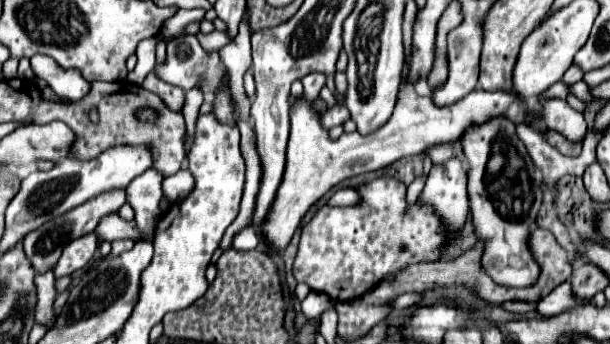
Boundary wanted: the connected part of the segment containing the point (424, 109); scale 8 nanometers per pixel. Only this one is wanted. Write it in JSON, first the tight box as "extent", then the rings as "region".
{"extent":[263,80,515,252],"region":[[[299,80],[293,82],[291,136],[287,144],[285,182],[281,182],[281,190],[277,192],[277,202],[273,204],[273,210],[269,212],[269,218],[263,224],[263,234],[269,246],[277,252],[285,250],[301,218],[331,186],[347,178],[353,178],[357,174],[381,170],[399,158],[417,156],[435,144],[453,142],[463,134],[465,126],[471,126],[473,122],[485,122],[491,116],[503,114],[509,108],[509,104],[515,102],[515,96],[511,94],[501,94],[501,92],[487,94],[483,90],[473,90],[473,94],[467,94],[465,98],[461,98],[461,102],[455,102],[445,108],[437,108],[433,106],[431,98],[419,98],[413,86],[401,84],[397,106],[385,126],[381,126],[377,132],[369,136],[361,136],[353,132],[353,134],[343,134],[339,140],[329,140],[329,134],[325,128],[321,128],[319,116],[313,112],[311,104],[297,100],[301,92],[303,92],[301,82]]]}

